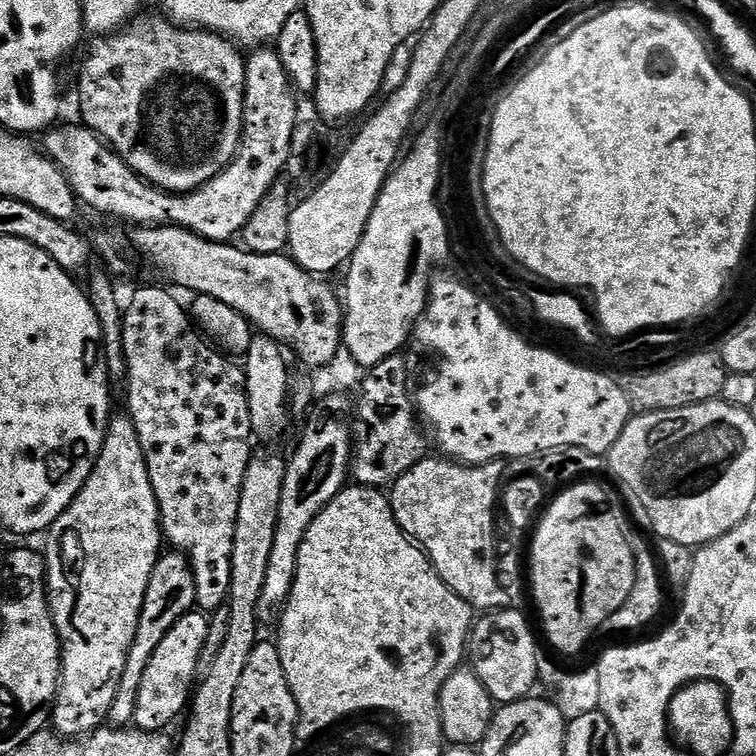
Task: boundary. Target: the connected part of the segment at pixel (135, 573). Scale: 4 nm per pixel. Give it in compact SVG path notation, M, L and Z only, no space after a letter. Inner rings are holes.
M113 415L108 421L108 430L104 433L104 445L100 455L96 457L96 465L90 478L82 486L82 490L72 499L72 504L59 516L46 533L48 552L46 551L46 591L48 593L48 607L52 614L52 621L56 623L56 633L60 636L60 691L56 703L50 713L51 723L55 731L65 738L84 738L96 731L109 719L116 691L122 678L122 670L126 670L128 651L134 642L134 634L138 630L138 618L142 614L142 602L146 598L146 586L150 586L150 574L154 570L156 561L162 555L162 529L160 527L160 504L156 501L154 486L148 477L148 467L142 446L138 442L136 427L131 415Z

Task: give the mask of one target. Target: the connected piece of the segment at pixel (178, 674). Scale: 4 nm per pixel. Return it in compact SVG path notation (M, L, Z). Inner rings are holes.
M203 611L187 612L158 642L158 650L150 658L146 666L146 674L142 674L142 686L136 699L135 727L142 732L158 732L167 729L167 724L187 709L190 704L190 693L197 683L199 654L202 653L203 643L206 642L209 617Z

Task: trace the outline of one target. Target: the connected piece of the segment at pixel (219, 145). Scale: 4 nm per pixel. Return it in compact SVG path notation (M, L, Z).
M140 14L127 26L107 35L93 39L92 49L80 68L80 116L84 127L102 137L117 154L148 184L164 192L183 194L194 192L206 181L213 180L222 169L228 167L240 150L240 141L244 135L244 83L246 74L245 57L236 53L237 45L233 41L216 35L215 32L197 30L191 26L177 26L163 15L144 16Z

